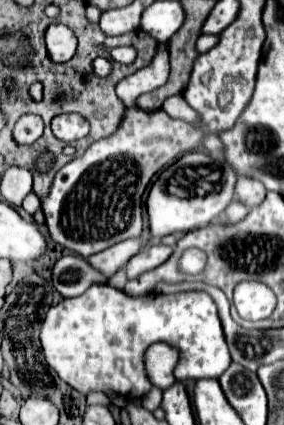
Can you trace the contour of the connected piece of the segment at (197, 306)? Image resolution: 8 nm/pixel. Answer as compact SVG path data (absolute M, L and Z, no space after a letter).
M92 285L84 295L62 299L58 305L48 309L40 329L40 343L48 367L54 369L58 377L78 393L82 395L88 395L92 391L102 391L106 395L116 393L120 397L126 397L128 401L138 401L152 389L152 383L144 367L144 353L152 343L168 343L178 349L180 359L174 369L178 381L218 379L232 363L216 305L212 297L202 291L188 291L174 295L152 293L144 297L130 297L124 291L114 289L110 285Z

